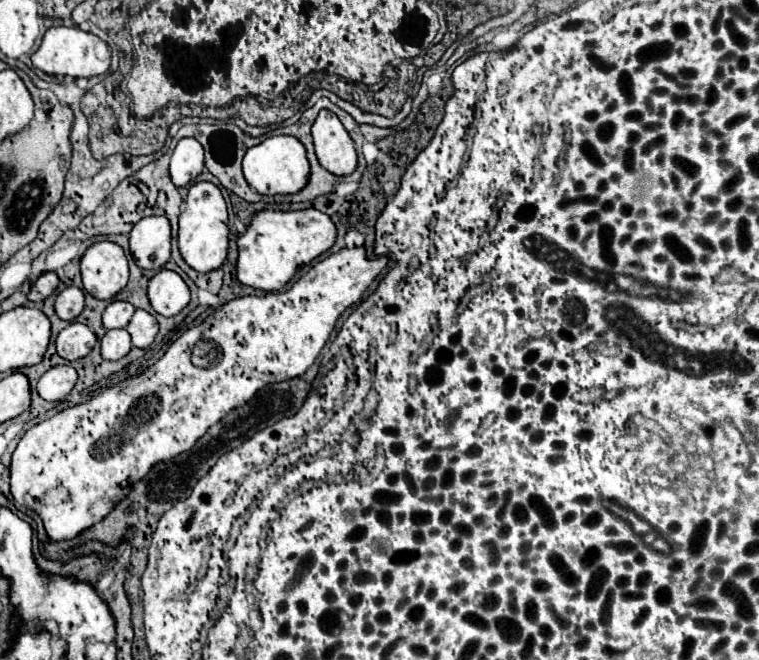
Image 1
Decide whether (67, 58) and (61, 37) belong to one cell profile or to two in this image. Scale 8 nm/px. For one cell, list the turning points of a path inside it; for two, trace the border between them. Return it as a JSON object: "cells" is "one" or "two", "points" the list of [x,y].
{"cells":"one","points":[[63,48]]}

